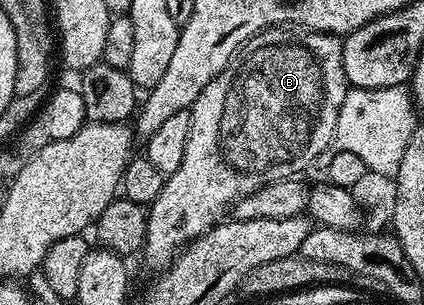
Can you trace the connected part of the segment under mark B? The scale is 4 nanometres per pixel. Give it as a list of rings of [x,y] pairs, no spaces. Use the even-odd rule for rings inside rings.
[[[277,26],[266,28],[263,32],[258,33],[258,35],[251,36],[236,51],[230,63],[210,81],[206,86],[206,90],[202,90],[202,94],[198,94],[198,98],[191,106],[192,125],[190,126],[190,138],[186,138],[186,154],[182,157],[182,166],[178,166],[178,170],[174,170],[174,174],[165,179],[162,186],[162,194],[158,194],[158,198],[147,209],[148,229],[146,230],[146,238],[144,239],[142,249],[142,257],[144,256],[145,262],[150,267],[156,268],[155,270],[163,269],[177,253],[178,247],[176,248],[176,244],[180,244],[179,246],[187,245],[189,242],[195,240],[197,236],[202,236],[211,228],[216,227],[218,221],[221,219],[220,208],[225,207],[224,209],[227,209],[229,205],[240,200],[246,194],[250,194],[255,188],[261,188],[270,182],[278,182],[279,180],[295,177],[297,174],[300,174],[296,172],[310,167],[320,155],[323,157],[333,147],[339,109],[349,89],[350,85],[344,79],[342,40],[339,35],[301,30],[296,26]]]

